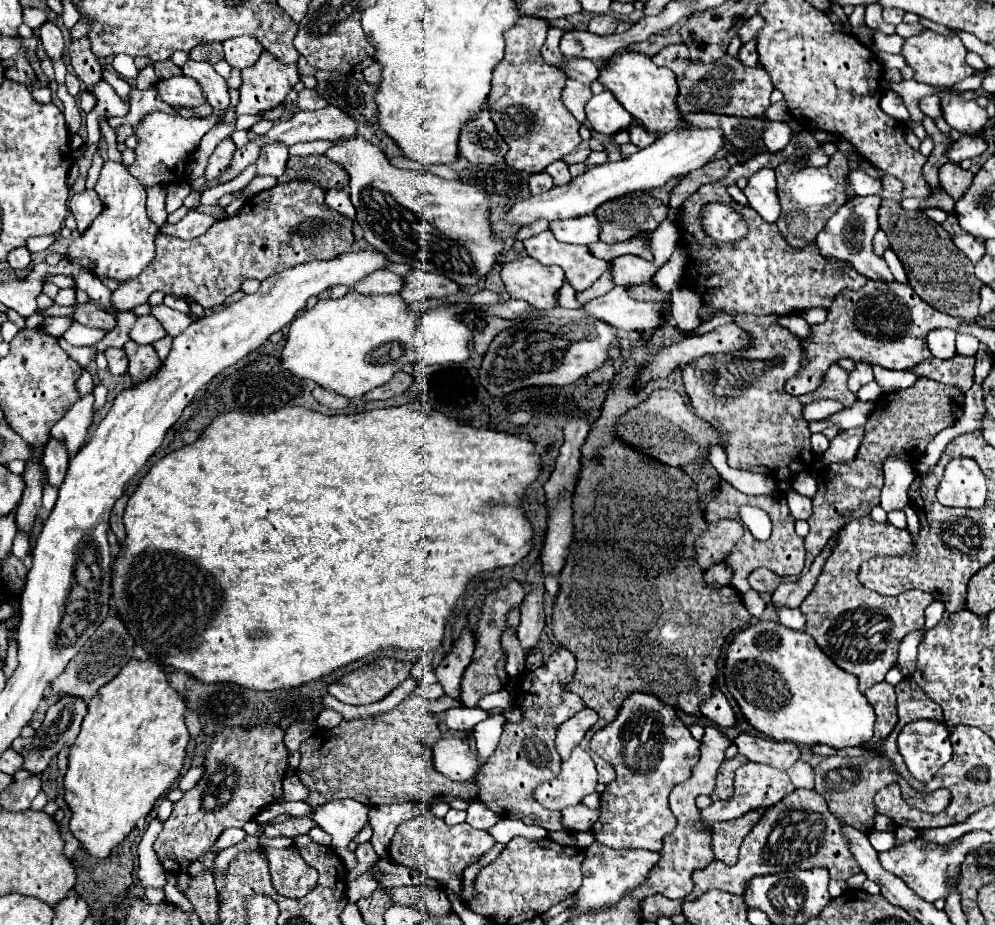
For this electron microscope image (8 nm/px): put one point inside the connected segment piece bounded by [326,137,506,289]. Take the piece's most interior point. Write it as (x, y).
(444, 227)

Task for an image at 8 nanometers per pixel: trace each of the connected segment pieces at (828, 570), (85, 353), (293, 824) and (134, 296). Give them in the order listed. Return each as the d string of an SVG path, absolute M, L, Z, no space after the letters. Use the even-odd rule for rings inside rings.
M870 515L860 517L860 521L848 523L838 533L838 545L834 547L830 559L826 561L826 565L824 565L824 569L822 569L822 573L820 573L814 589L812 589L812 593L800 605L802 613L806 615L806 629L804 631L816 639L820 649L840 669L844 669L844 671L848 671L848 673L858 677L858 689L860 691L866 691L874 683L884 681L884 675L894 665L900 641L908 633L918 631L924 625L924 609L932 603L932 595L922 593L922 591L906 591L906 593L900 593L898 597L884 597L880 593L874 593L874 591L866 589L858 581L860 563L870 559L870 557L876 557L876 555L902 555L902 553L910 553L910 551L912 551L912 541L910 541L910 535L908 535L906 529L898 529L888 521L886 523L876 523Z
M58 337L58 345L60 345L72 359L76 359L82 367L86 367L86 365L98 355L98 351L96 351L94 347L74 347L74 345L70 345L64 337Z
M290 817L282 823L270 823L264 827L264 833L268 837L296 837L302 833L308 833L314 827L312 819L306 817Z
M290 181L276 185L268 191L262 191L254 197L250 197L238 215L226 217L212 225L202 237L196 237L192 241L176 239L172 235L158 233L156 235L156 257L152 259L152 265L140 273L140 277L134 277L132 281L118 283L118 289L112 293L110 303L116 311L130 311L136 305L142 305L148 301L148 295L152 291L172 293L178 297L190 297L202 307L220 307L224 299L232 293L236 293L244 279L266 279L270 275L276 275L284 269L290 269L298 263L308 263L314 259L328 261L332 257L338 257L340 253L348 253L354 243L352 233L352 219L346 219L344 215L336 213L324 203L324 191L318 185L312 185L312 181Z

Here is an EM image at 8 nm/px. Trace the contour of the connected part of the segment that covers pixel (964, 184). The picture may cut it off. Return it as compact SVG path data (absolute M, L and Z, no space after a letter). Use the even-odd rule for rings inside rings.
M948 161L940 167L940 183L952 199L960 199L964 191L970 187L974 173L970 169L962 169L960 165Z

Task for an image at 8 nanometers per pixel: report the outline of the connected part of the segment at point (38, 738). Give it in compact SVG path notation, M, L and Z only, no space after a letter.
M62 697L60 701L56 701L48 711L46 711L46 717L42 721L42 727L36 731L34 737L30 739L22 739L22 737L16 737L16 741L12 743L12 749L16 753L20 753L24 757L24 769L30 771L30 773L42 773L48 765L48 761L60 753L60 749L68 749L74 739L78 737L78 731L80 731L80 723L82 723L82 717L86 715L86 703L82 699L76 699L76 697Z

